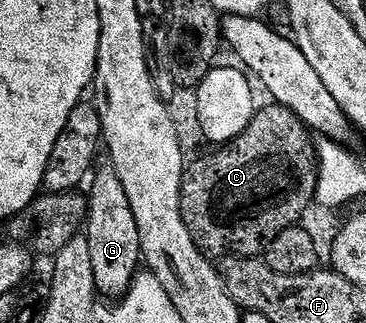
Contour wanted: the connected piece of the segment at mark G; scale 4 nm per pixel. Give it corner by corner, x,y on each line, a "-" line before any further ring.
111,164
102,166
91,179
92,191
87,191
86,194
86,237
90,244
90,260
94,267
97,295
104,300
119,300
127,296
128,289
135,283
141,269
140,237
138,224
134,220
134,208
130,208
130,199
126,197
126,188
122,188
122,180
118,180
118,172

